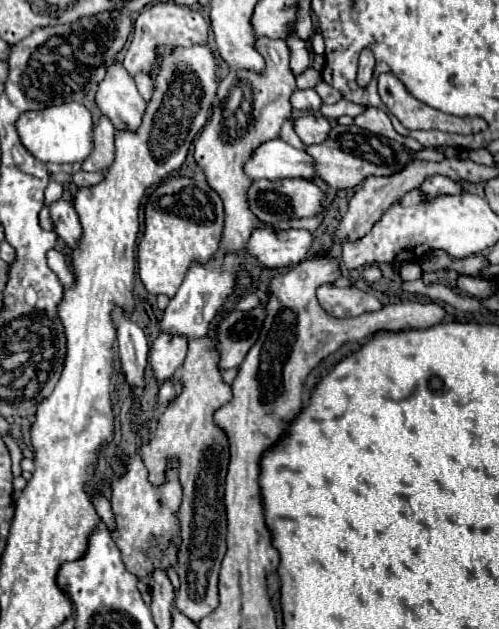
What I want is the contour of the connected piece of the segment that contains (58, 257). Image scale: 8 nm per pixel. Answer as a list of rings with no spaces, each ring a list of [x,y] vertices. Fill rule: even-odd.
[[[51,249],[49,251],[49,257],[47,257],[47,263],[49,267],[57,273],[57,277],[61,279],[61,283],[65,287],[71,287],[75,283],[75,271],[71,269],[71,265],[65,261],[65,255],[61,251],[55,251]]]

